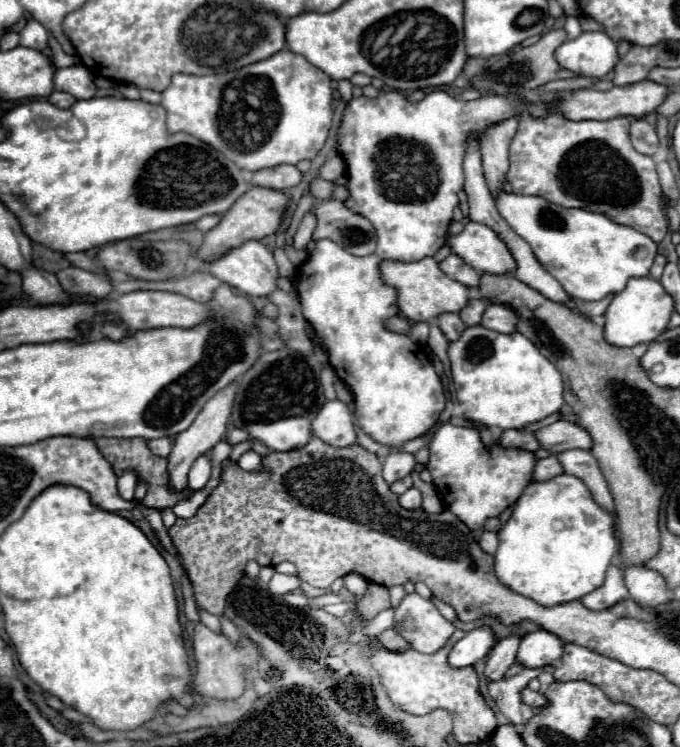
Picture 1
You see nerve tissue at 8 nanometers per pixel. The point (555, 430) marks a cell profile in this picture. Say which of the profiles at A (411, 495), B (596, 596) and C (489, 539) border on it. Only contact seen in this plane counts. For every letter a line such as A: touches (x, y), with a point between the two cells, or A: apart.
A: apart
B: apart
C: apart

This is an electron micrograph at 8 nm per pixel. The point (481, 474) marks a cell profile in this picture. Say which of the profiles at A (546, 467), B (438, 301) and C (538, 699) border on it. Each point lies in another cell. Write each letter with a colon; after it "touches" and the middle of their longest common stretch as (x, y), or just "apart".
A: touches (533, 469)
B: apart
C: apart

